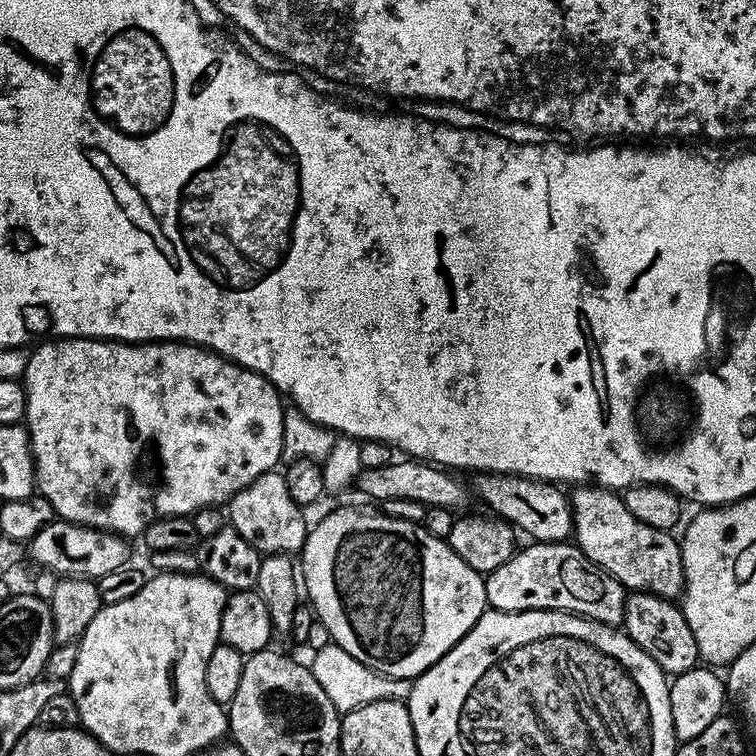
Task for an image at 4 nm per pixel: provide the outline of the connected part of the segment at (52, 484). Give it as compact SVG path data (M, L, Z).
M91 336L48 338L28 352L22 383L26 393L23 423L28 430L32 460L36 464L35 487L39 495L48 499L53 513L69 524L99 528L101 532L125 538L139 537L148 529L148 525L161 518L188 518L207 509L227 505L232 497L254 483L259 476L273 471L277 467L276 463L281 463L284 454L283 414L286 408L284 404L280 405L281 393L262 374L242 368L233 360L227 360L220 353L198 344L186 344L182 340L125 342Z

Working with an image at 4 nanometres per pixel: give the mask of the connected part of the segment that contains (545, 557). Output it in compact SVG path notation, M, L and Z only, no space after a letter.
M532 542L527 546L529 548L521 547L513 552L510 559L502 562L502 566L484 576L484 598L489 609L498 612L571 612L573 616L585 616L588 620L597 620L603 624L623 625L626 599L624 585L619 584L604 568L598 567L579 546L572 542Z

